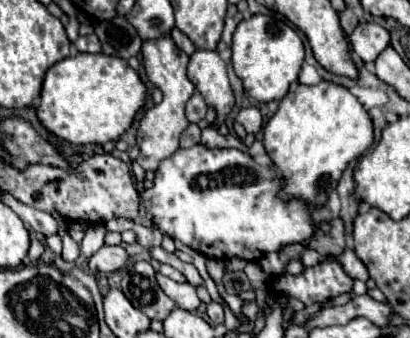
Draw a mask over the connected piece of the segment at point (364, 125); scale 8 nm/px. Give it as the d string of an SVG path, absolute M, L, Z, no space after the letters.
M326 80L314 86L294 82L264 128L266 152L286 178L282 198L302 198L310 208L314 204L322 206L328 200L344 168L360 158L372 142L374 126L366 108L348 88Z

